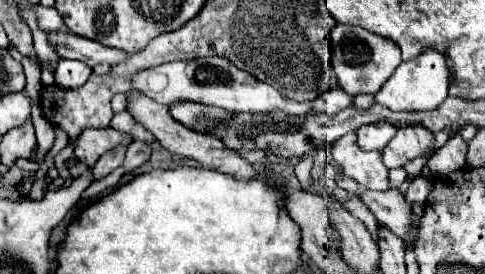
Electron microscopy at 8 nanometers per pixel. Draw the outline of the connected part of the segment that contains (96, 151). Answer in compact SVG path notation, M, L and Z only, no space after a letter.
M86 128L86 132L80 134L76 140L74 154L78 156L80 162L84 162L90 168L92 164L96 164L96 160L102 154L106 154L108 150L114 150L116 146L124 144L126 140L128 140L128 134L118 132L114 128L100 128L100 130Z

